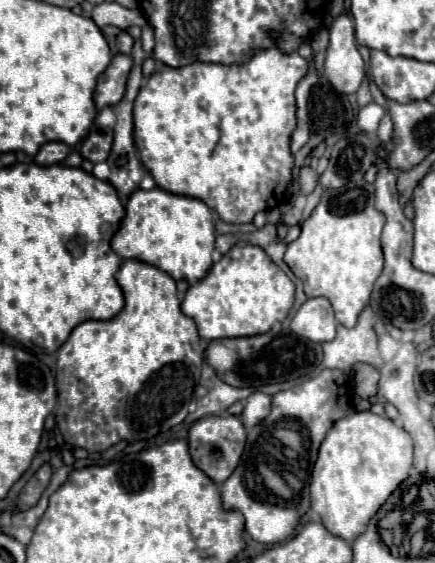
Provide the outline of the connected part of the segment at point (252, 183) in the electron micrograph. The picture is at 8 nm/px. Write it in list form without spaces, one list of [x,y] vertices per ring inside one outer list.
[[[278,45],[254,51],[242,65],[202,61],[180,69],[164,65],[148,77],[134,101],[134,143],[142,165],[152,173],[160,189],[202,199],[226,223],[252,223],[258,211],[278,207],[292,183],[294,155],[290,151],[290,137],[296,129],[294,89],[306,71],[308,61],[298,51],[284,53]]]

